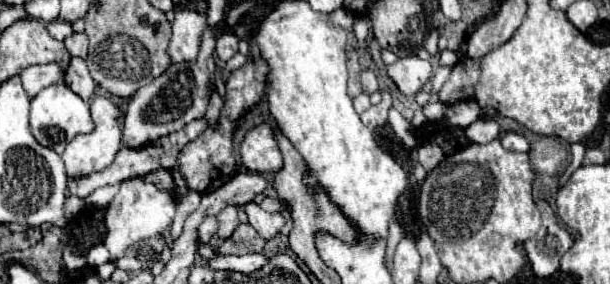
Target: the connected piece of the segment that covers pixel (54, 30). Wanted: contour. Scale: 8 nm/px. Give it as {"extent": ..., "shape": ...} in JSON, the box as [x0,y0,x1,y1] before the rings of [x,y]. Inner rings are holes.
{"extent":[47,21,73,41],"shape":[[[51,21],[49,25],[47,25],[47,29],[51,31],[51,35],[55,37],[55,39],[59,39],[59,41],[63,41],[67,35],[71,35],[73,33],[73,29],[71,29],[71,25],[67,23],[67,21]]]}

